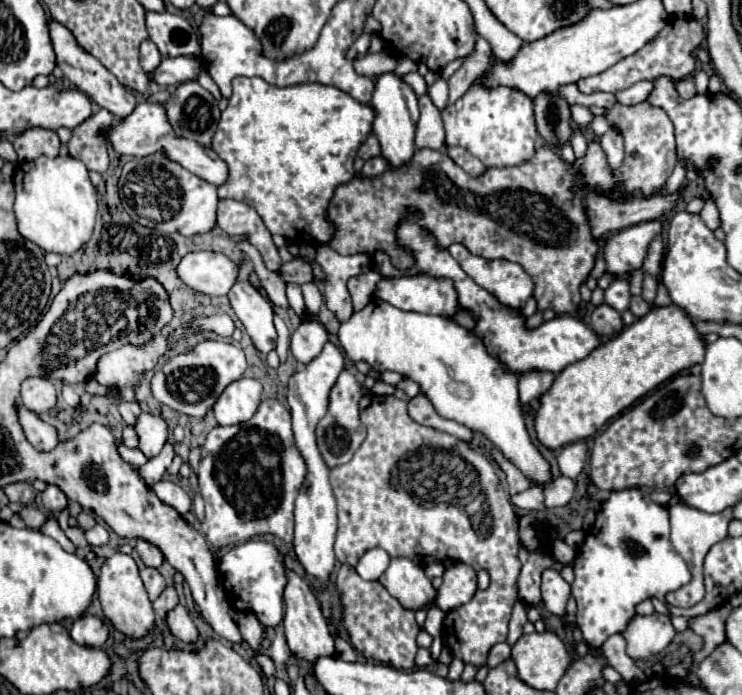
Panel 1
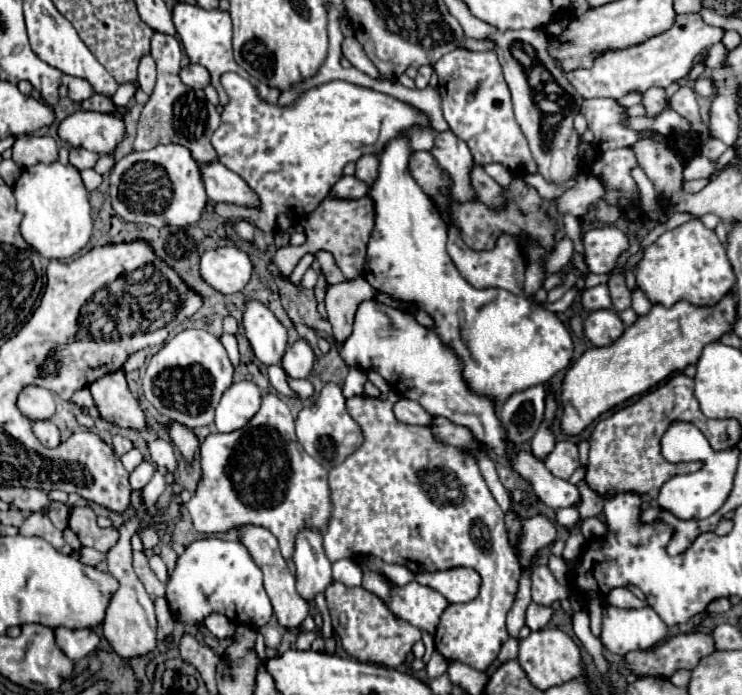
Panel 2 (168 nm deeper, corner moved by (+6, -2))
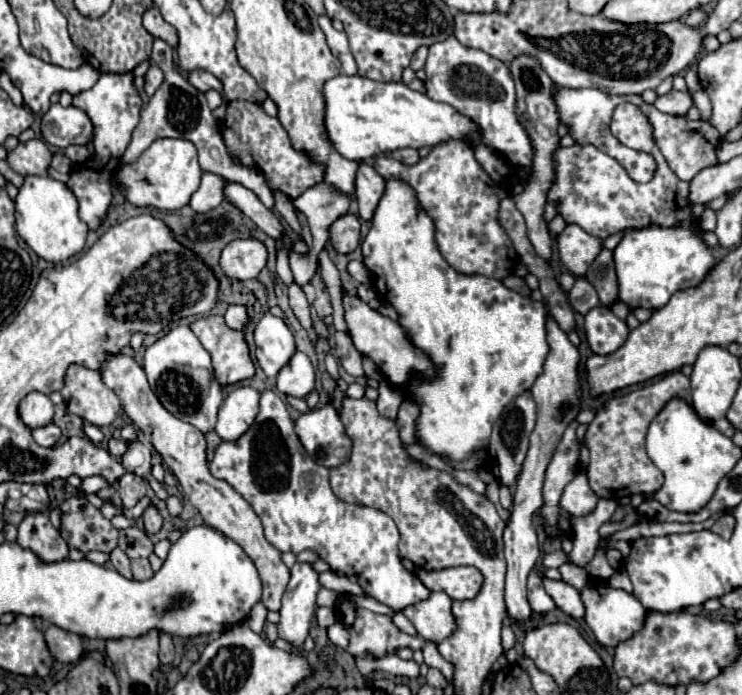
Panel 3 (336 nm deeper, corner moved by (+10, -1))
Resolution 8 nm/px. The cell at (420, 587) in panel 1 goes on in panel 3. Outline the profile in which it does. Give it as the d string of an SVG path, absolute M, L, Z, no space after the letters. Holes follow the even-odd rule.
M431 593L427 599L403 609L403 615L415 625L423 639L439 643L453 631L453 615L449 611L451 599L445 593Z

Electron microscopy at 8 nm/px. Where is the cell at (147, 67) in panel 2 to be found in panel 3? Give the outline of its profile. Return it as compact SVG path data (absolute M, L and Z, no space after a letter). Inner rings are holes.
M151 63L149 71L145 73L145 93L151 97L153 91L161 85L161 81L163 81L163 71L155 63Z

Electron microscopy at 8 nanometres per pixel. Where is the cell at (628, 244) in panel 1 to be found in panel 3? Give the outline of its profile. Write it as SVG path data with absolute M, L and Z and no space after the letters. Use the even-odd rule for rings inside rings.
M567 225L557 237L561 261L575 275L581 277L603 249L603 239L583 231L579 225Z

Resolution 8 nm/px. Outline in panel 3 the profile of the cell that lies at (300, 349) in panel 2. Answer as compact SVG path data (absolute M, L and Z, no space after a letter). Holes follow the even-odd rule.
M295 351L295 355L289 359L285 367L281 367L277 375L277 389L285 395L305 397L309 391L313 391L313 387L315 387L313 363L305 353Z

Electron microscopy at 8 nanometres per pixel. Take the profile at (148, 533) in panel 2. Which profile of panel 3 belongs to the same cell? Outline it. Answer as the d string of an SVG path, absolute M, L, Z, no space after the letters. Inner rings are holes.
M147 507L145 513L143 513L143 523L145 523L145 533L153 535L153 533L161 531L163 519L161 519L161 515L159 515L159 511L155 507Z

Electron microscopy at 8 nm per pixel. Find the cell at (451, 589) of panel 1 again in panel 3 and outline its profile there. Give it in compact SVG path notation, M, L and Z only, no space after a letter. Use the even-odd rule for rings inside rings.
M451 567L441 571L419 569L415 575L429 591L443 591L451 599L473 599L483 583L483 577L475 567Z

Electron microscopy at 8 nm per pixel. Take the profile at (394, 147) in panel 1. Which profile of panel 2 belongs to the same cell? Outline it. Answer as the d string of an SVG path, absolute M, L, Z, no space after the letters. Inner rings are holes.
M399 136L391 140L379 156L379 178L375 180L369 196L375 202L375 228L367 244L367 260L363 266L363 278L377 290L393 296L395 300L409 302L419 310L425 310L433 318L433 332L441 336L447 348L453 348L461 356L463 376L471 392L487 396L495 402L505 402L513 392L525 388L547 384L559 370L563 370L573 356L573 342L557 318L555 312L537 306L537 302L527 296L517 296L501 288L473 288L451 262L445 242L447 242L447 222L433 204L433 200L421 190L421 186L409 174L409 140Z

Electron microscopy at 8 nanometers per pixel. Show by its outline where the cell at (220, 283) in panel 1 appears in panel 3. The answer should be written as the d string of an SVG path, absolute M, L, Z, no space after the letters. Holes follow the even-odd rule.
M235 239L231 241L219 257L219 267L229 279L245 281L255 279L267 263L265 245L257 239Z

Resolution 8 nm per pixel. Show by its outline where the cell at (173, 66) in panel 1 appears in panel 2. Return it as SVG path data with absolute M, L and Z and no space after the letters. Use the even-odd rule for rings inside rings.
M189 64L181 70L181 80L183 84L191 86L191 88L205 88L207 84L211 84L211 76L207 72L207 68L199 66L199 64Z

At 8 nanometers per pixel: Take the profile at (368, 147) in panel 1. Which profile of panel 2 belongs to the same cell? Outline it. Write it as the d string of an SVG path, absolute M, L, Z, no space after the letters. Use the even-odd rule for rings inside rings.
M371 154L357 160L357 172L355 172L355 176L359 180L365 180L365 184L369 188L373 186L373 180L377 180L377 164L379 164L379 158L371 156Z

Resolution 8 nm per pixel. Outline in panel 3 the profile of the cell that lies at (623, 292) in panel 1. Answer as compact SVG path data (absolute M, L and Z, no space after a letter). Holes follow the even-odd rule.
M577 277L573 289L569 291L569 303L571 303L573 309L579 311L581 315L585 315L587 311L591 311L593 307L599 305L597 291L593 289L593 285L591 285L585 277Z

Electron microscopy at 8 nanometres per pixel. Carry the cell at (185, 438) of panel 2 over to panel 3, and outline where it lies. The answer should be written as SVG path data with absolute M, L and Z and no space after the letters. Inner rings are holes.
M109 355L109 363L105 363L105 367L101 369L101 377L103 377L105 385L111 387L119 395L123 409L125 409L125 415L129 415L133 425L139 427L139 431L143 431L145 439L153 443L153 447L161 453L163 461L171 467L173 475L179 479L185 495L199 509L205 525L211 525L213 529L221 531L229 539L233 539L249 555L249 559L255 563L259 577L261 577L261 583L263 583L261 603L269 611L279 611L281 609L281 597L283 597L287 583L289 583L289 569L281 561L281 553L265 539L263 525L261 525L259 517L255 515L255 511L249 507L249 503L245 503L245 499L241 499L241 495L237 495L237 491L229 483L215 479L209 473L207 459L205 459L205 437L203 437L203 433L197 431L193 425L177 419L169 411L165 411L165 407L161 407L159 399L149 389L149 383L145 379L145 371L131 357Z

